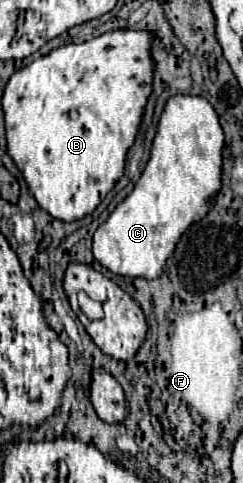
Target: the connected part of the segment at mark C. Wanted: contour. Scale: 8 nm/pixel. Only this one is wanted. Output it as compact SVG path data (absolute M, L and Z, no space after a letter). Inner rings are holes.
M174 95L168 99L166 109L160 117L158 131L152 143L152 153L146 169L134 191L112 211L112 215L96 229L92 253L108 271L124 277L160 277L166 259L174 253L174 247L182 233L196 221L204 219L214 205L216 193L222 187L222 149L224 131L220 127L218 115L204 97Z

